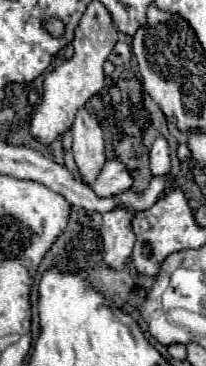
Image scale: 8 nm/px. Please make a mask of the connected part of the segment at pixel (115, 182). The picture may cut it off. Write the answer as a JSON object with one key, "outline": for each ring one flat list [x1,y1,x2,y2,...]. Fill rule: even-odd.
{"outline":[[110,159,110,161,106,161,104,169,100,171,96,183,92,183,92,191,98,197,112,197,116,193,128,191,130,181,134,181,134,179,130,177,126,165,122,165,122,161,118,161,118,159]]}

